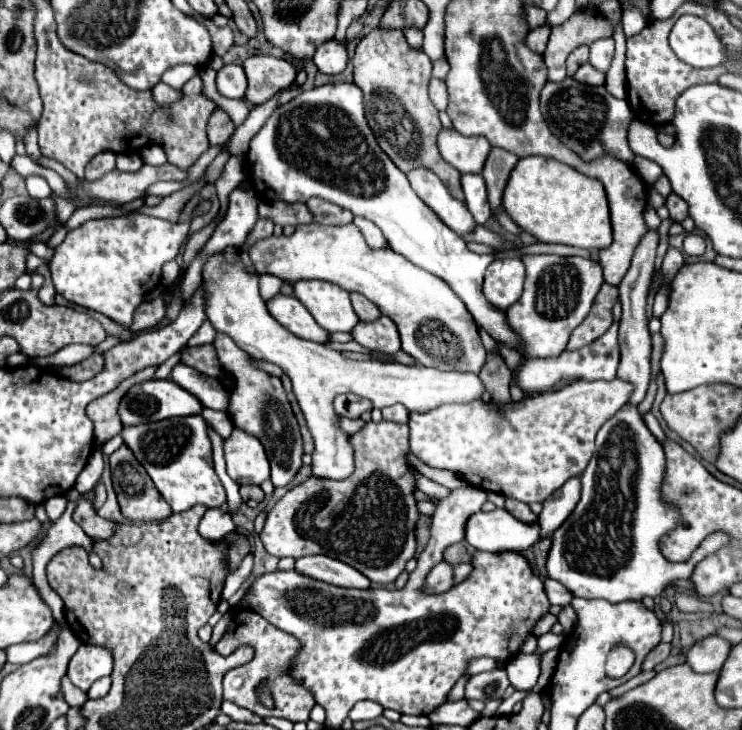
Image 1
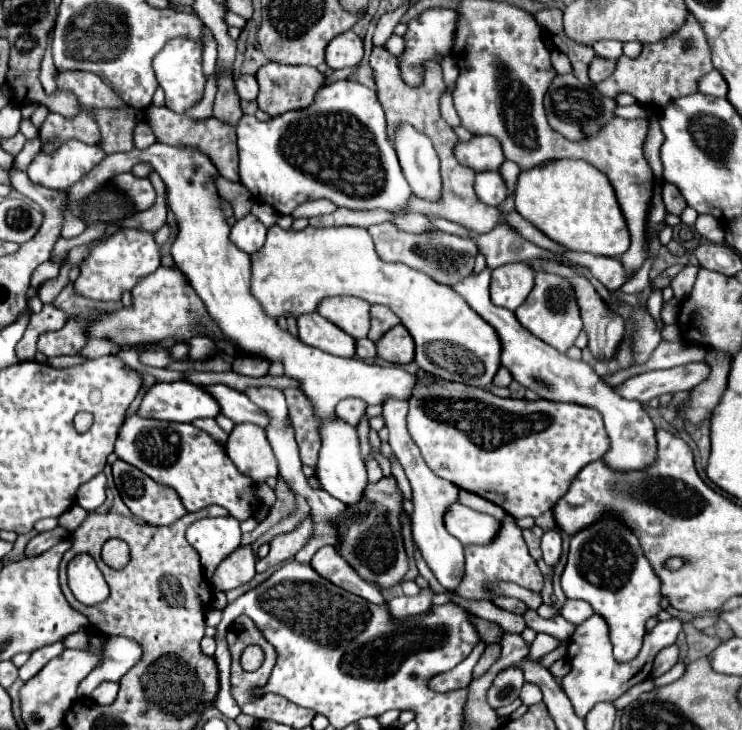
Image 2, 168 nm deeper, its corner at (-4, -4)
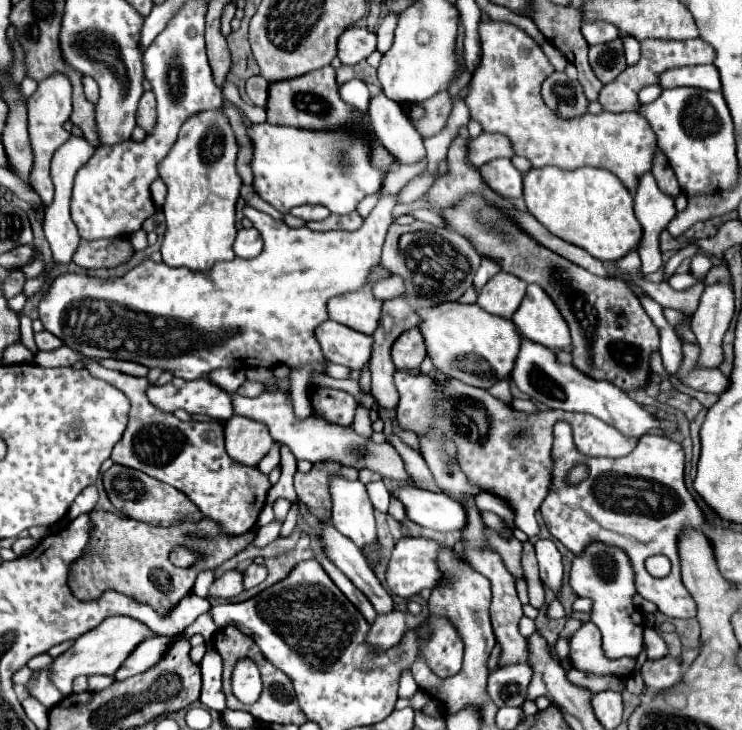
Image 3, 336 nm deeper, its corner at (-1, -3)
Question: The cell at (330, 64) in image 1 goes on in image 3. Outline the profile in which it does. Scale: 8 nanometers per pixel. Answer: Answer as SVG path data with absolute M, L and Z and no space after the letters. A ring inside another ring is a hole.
M349 27L339 37L337 57L345 65L355 65L355 63L367 59L375 51L375 43L377 43L375 33L363 29L363 27Z

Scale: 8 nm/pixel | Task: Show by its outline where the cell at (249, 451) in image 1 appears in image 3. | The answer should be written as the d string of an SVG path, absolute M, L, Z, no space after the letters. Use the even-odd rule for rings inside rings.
M233 415L225 423L225 447L231 459L257 467L259 461L269 453L273 447L273 439L269 431L259 421L249 421L247 417Z

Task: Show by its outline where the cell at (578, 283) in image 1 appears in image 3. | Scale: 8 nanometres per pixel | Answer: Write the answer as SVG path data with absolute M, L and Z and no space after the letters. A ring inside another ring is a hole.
M537 283L527 287L527 293L513 315L513 323L525 337L551 349L567 349L571 345L569 327L563 321L557 305Z

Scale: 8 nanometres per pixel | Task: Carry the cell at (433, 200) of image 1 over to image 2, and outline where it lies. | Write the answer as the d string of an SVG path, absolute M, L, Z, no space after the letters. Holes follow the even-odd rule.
M400 124L396 128L394 148L412 192L424 200L440 198L440 164L430 138L408 124Z

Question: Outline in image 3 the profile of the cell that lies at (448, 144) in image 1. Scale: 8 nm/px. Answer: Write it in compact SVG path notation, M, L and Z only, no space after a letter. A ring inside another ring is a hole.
M481 133L479 137L469 141L469 161L475 167L485 165L491 159L513 157L513 149L509 139L501 133Z

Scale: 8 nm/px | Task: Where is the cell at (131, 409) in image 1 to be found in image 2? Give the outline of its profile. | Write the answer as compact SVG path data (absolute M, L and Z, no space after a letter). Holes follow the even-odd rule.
M186 380L154 384L142 404L140 416L166 422L192 422L196 418L216 418L220 404L202 386Z

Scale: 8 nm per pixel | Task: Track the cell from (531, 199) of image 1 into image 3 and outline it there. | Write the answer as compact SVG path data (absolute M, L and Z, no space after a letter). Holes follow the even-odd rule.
M531 169L523 175L523 199L527 211L553 235L585 249L599 261L617 261L625 257L641 239L643 229L633 215L633 195L607 169Z

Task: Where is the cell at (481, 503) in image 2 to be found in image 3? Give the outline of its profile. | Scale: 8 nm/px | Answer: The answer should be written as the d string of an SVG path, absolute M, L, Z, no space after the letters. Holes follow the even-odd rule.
M393 435L391 439L389 439L391 443L393 443L393 447L397 449L397 453L403 457L403 463L405 463L405 471L409 471L409 477L415 481L415 485L417 487L423 487L423 489L429 489L429 491L441 491L441 487L437 487L437 483L435 483L435 477L433 477L433 473L429 471L429 467L425 465L425 461L423 461L423 457L417 453L417 451L413 451L411 447L407 447L397 435Z

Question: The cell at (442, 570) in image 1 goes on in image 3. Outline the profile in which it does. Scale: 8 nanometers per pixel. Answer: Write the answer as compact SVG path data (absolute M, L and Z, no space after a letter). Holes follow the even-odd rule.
M393 609L389 613L377 615L375 623L371 625L369 637L367 637L371 647L389 649L389 647L397 645L403 631L407 629L405 619L407 619L407 611L403 611L403 609Z

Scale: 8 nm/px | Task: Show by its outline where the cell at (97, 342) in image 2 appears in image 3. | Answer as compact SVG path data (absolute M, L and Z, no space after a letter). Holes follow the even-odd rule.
M67 345L59 347L57 351L39 351L33 359L41 367L65 367L65 365L75 365L83 361L83 355Z

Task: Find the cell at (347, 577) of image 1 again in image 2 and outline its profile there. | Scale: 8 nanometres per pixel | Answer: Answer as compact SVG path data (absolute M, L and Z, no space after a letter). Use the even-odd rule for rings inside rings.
M324 546L320 548L314 556L312 556L312 568L324 576L326 580L330 580L332 584L344 588L346 592L352 592L372 604L384 604L382 594L370 584L364 582L346 562L344 558L340 558L340 554L332 548L332 546Z

